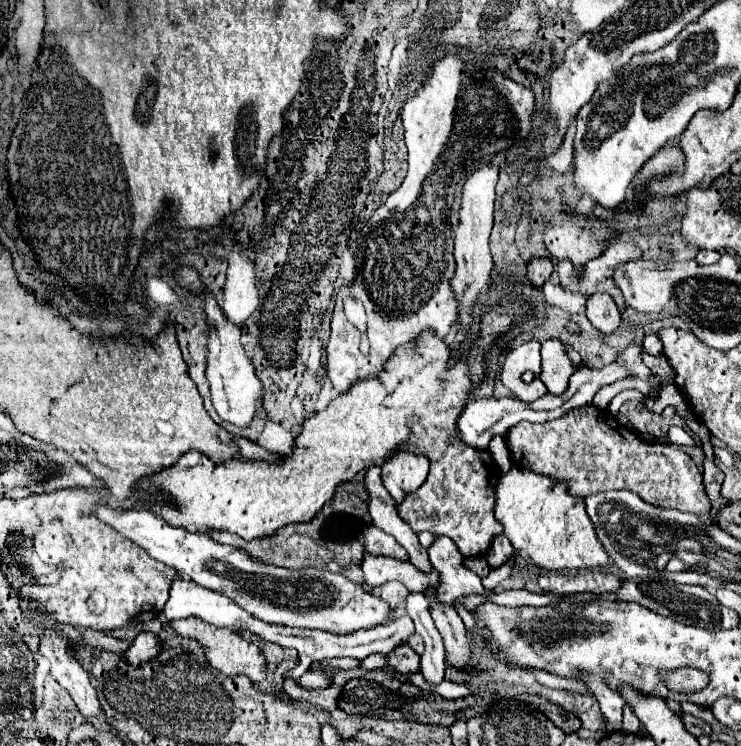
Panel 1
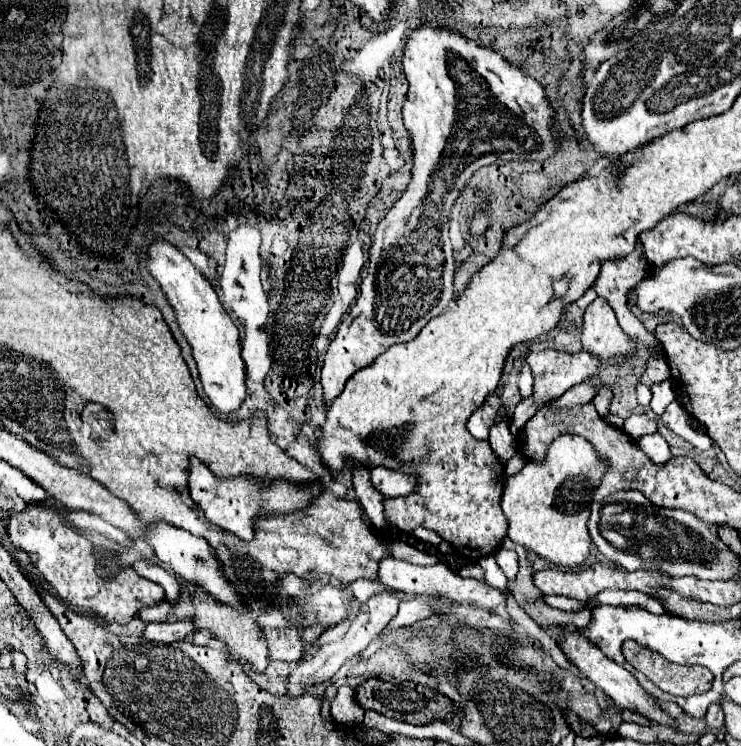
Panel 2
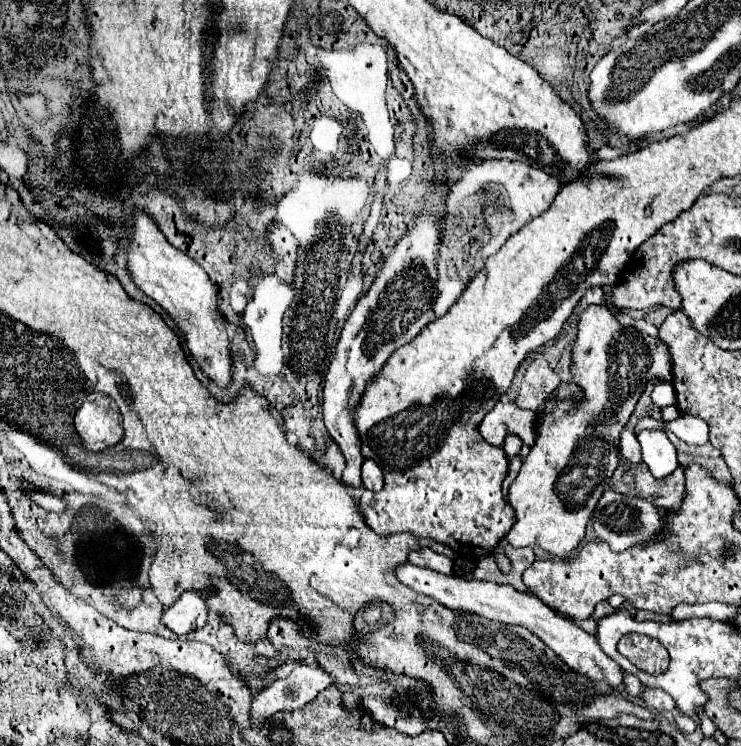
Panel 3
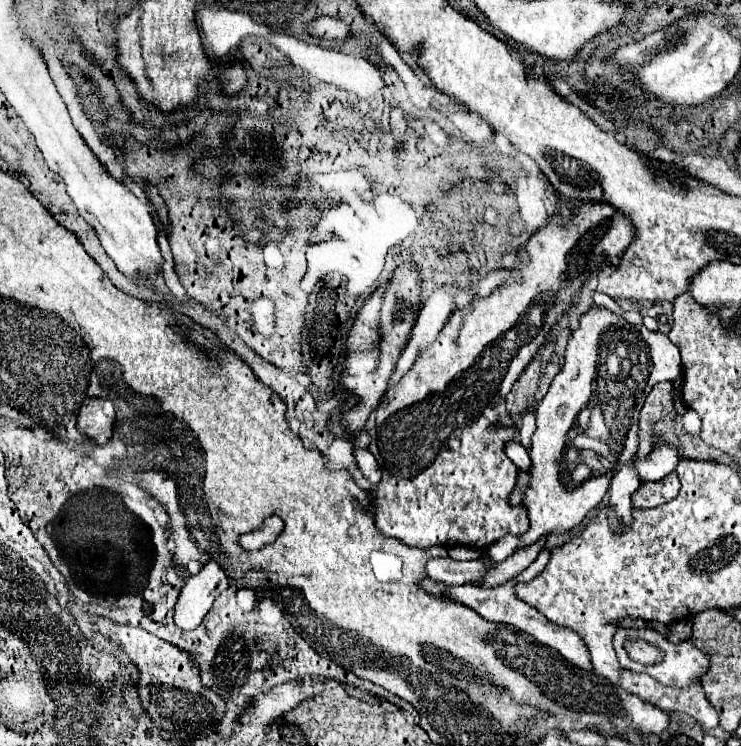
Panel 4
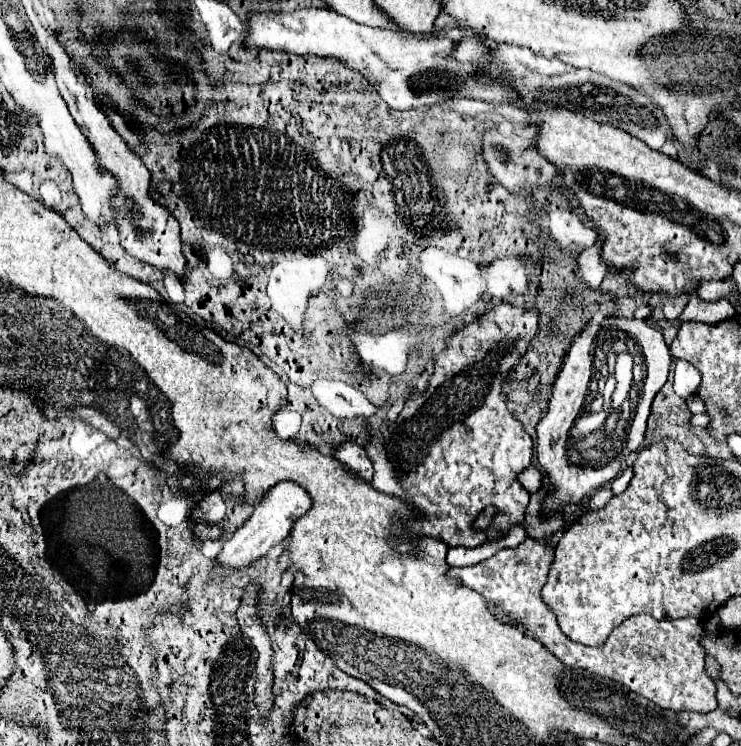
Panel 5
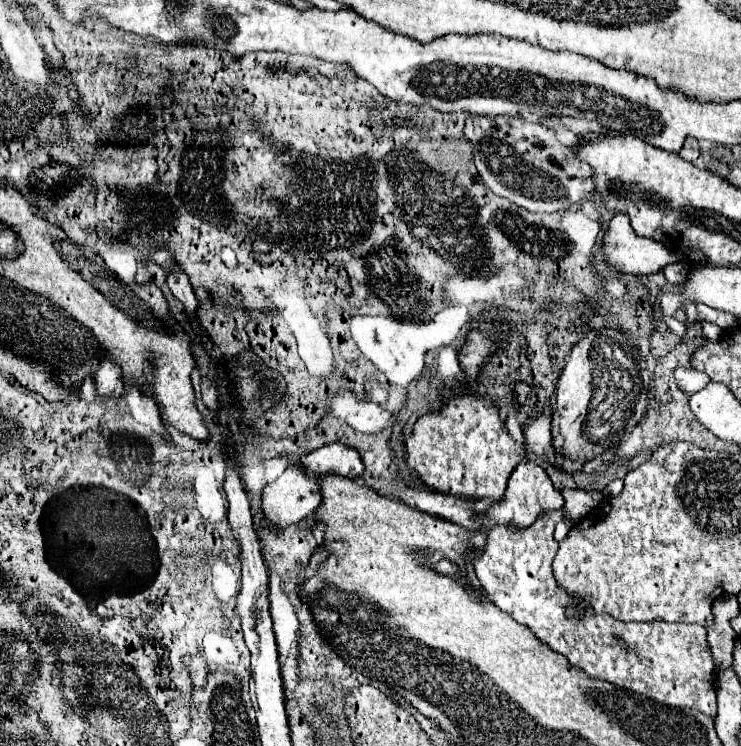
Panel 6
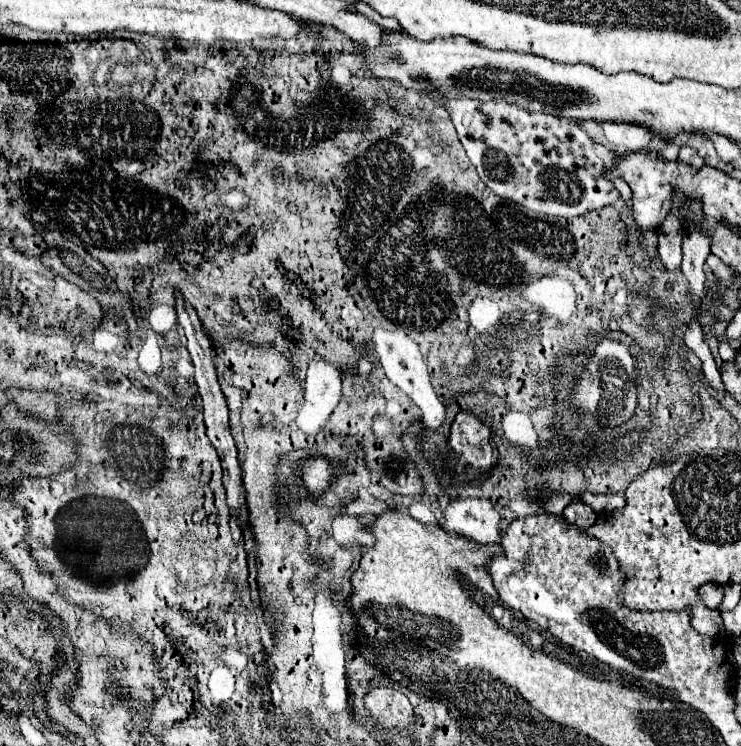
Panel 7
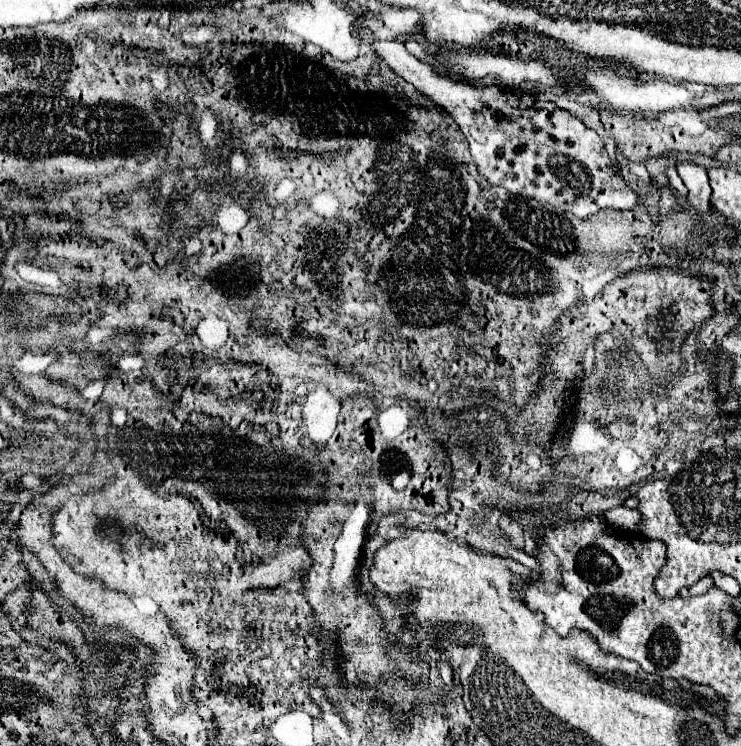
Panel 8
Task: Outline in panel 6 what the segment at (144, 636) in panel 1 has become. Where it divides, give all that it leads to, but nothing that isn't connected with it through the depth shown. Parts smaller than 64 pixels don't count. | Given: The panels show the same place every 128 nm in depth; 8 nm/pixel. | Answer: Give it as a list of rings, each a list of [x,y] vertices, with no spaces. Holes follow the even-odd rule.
[[[328,444],[322,446],[298,462],[290,462],[290,466],[284,470],[284,474],[268,484],[262,492],[262,508],[266,524],[276,526],[278,530],[284,530],[290,524],[296,524],[312,514],[316,506],[320,506],[322,494],[320,494],[320,478],[324,474],[346,474],[346,478],[358,478],[364,472],[364,464],[360,460],[360,454],[354,448],[348,448],[344,444]]]

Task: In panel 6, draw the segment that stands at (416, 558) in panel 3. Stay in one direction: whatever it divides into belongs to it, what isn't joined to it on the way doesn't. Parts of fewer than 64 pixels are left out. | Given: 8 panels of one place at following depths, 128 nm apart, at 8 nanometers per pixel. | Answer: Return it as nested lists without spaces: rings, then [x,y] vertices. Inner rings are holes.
[[[542,516],[528,528],[500,524],[492,528],[494,532],[488,532],[488,544],[476,562],[476,574],[488,598],[590,676],[648,696],[664,706],[696,708],[716,720],[716,666],[706,630],[698,624],[670,624],[662,620],[622,622],[610,614],[596,614],[588,604],[580,604],[580,598],[568,596],[556,584],[552,572],[552,560],[558,552],[554,526],[556,522],[550,516]],[[572,604],[578,606],[578,612],[568,618],[564,610]]]

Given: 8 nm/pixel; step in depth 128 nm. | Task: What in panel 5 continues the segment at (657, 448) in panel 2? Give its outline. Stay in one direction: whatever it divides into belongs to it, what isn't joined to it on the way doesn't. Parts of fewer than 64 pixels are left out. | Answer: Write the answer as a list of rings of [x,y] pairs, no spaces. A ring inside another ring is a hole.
[[[628,466],[626,470],[622,470],[622,474],[620,474],[620,476],[616,476],[616,478],[612,480],[612,488],[610,488],[610,490],[612,490],[614,494],[622,494],[622,492],[626,490],[626,486],[628,486],[628,482],[632,480],[630,476],[632,476],[632,468]]]

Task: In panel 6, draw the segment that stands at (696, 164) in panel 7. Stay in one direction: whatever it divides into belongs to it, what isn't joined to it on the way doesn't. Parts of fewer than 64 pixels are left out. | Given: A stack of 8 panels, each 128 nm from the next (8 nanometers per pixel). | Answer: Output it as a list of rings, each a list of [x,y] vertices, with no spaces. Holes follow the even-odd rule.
[[[688,138],[688,140],[684,142],[682,150],[680,150],[680,156],[682,156],[684,160],[688,160],[688,162],[696,162],[696,160],[698,160],[698,156],[700,156],[700,146],[698,146],[698,140]]]

